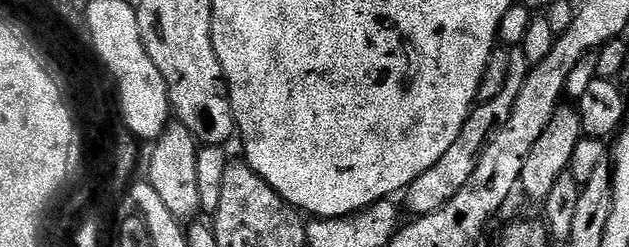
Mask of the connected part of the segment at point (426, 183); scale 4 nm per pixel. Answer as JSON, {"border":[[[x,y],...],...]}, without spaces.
{"border":[[[516,50],[509,55],[508,77],[502,94],[498,94],[494,102],[477,103],[466,118],[462,132],[458,134],[458,138],[454,138],[454,146],[450,146],[450,150],[446,150],[446,154],[442,154],[442,158],[438,158],[438,162],[430,166],[430,170],[418,174],[418,178],[414,178],[414,182],[408,185],[406,197],[408,196],[408,208],[412,214],[425,216],[434,210],[442,210],[442,206],[446,206],[446,202],[450,202],[450,198],[454,198],[454,194],[458,194],[458,190],[462,190],[462,186],[470,182],[470,174],[474,174],[474,166],[478,162],[480,151],[488,143],[488,137],[495,129],[503,126],[506,118],[510,118],[514,102],[518,102],[518,94],[522,94],[522,86],[528,77],[529,67],[523,51]]]}

